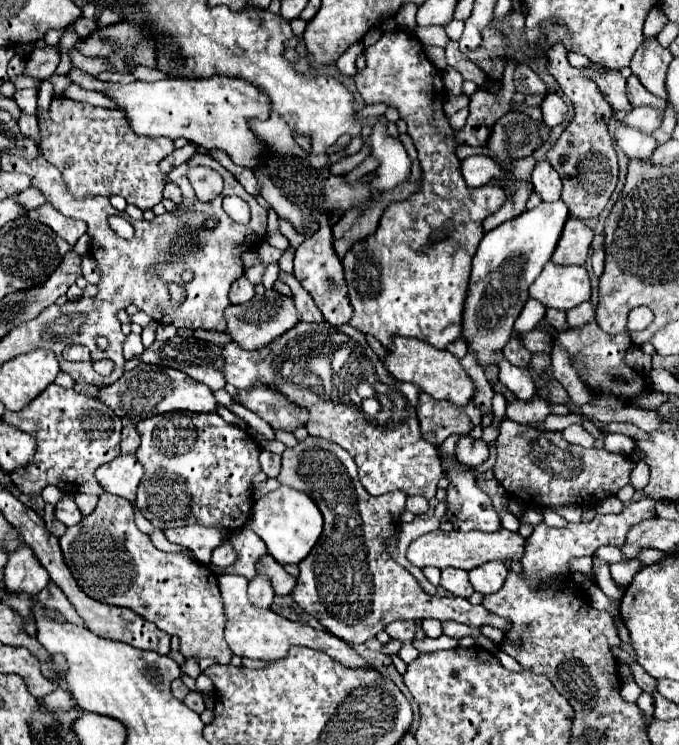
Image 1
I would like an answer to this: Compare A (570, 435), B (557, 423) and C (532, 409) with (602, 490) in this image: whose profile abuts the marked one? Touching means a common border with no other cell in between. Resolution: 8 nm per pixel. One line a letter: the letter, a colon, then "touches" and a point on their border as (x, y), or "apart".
A: touches (573, 443)
B: touches (551, 430)
C: touches (523, 425)

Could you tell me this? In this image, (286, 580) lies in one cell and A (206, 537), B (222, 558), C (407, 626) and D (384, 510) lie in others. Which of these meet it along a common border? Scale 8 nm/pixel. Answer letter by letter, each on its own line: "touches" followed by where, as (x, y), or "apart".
A: apart
B: apart
C: apart
D: touches (294, 587)

